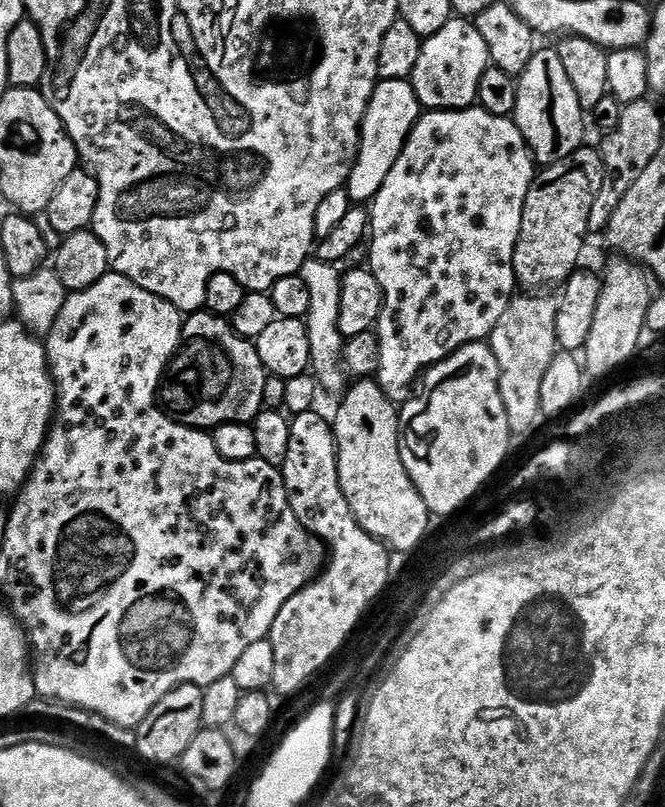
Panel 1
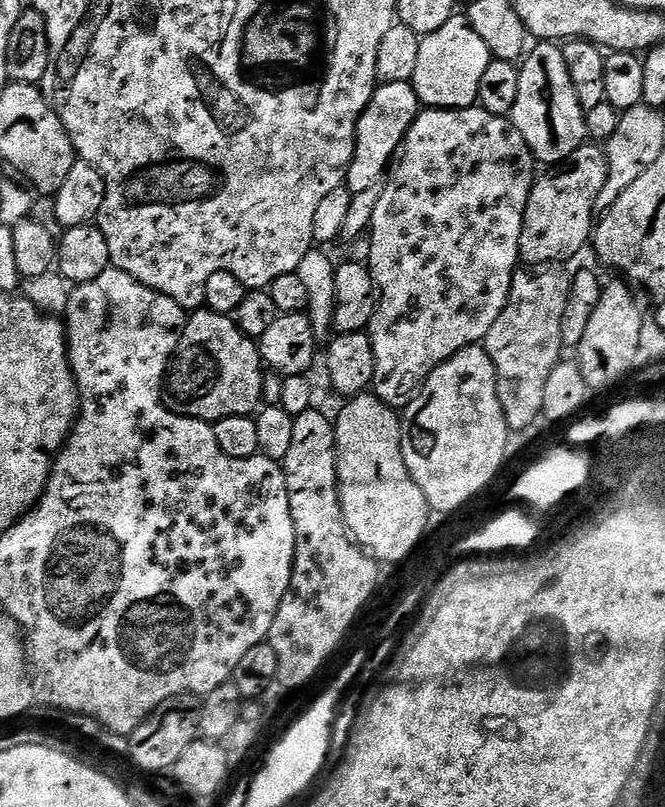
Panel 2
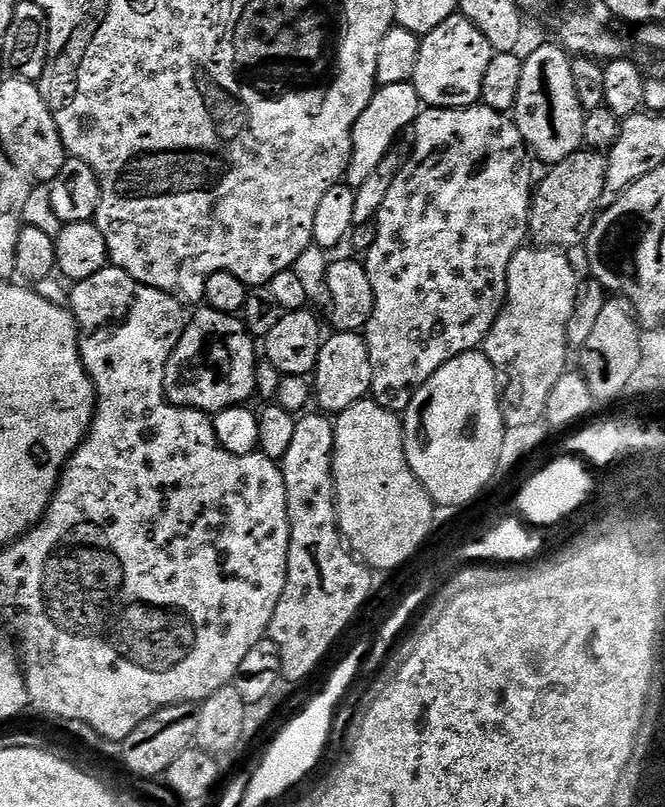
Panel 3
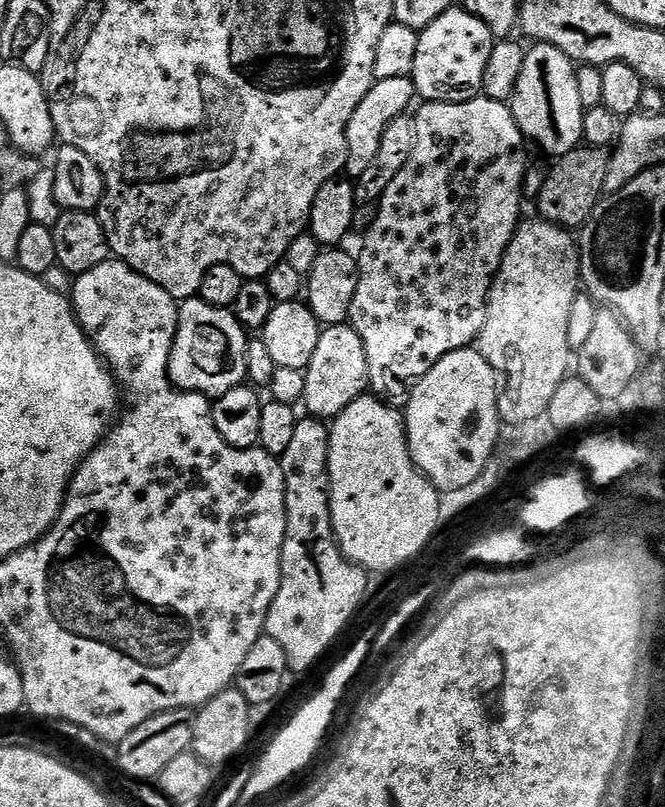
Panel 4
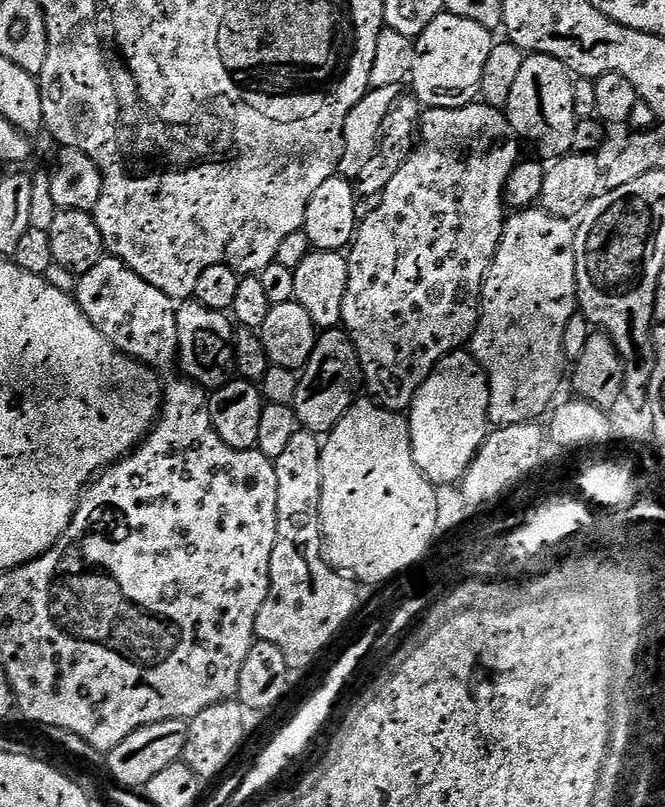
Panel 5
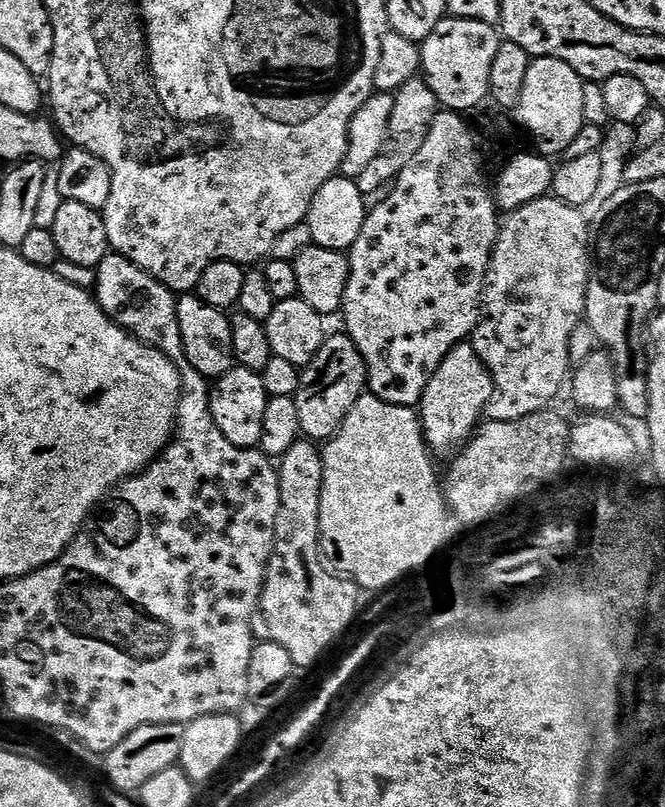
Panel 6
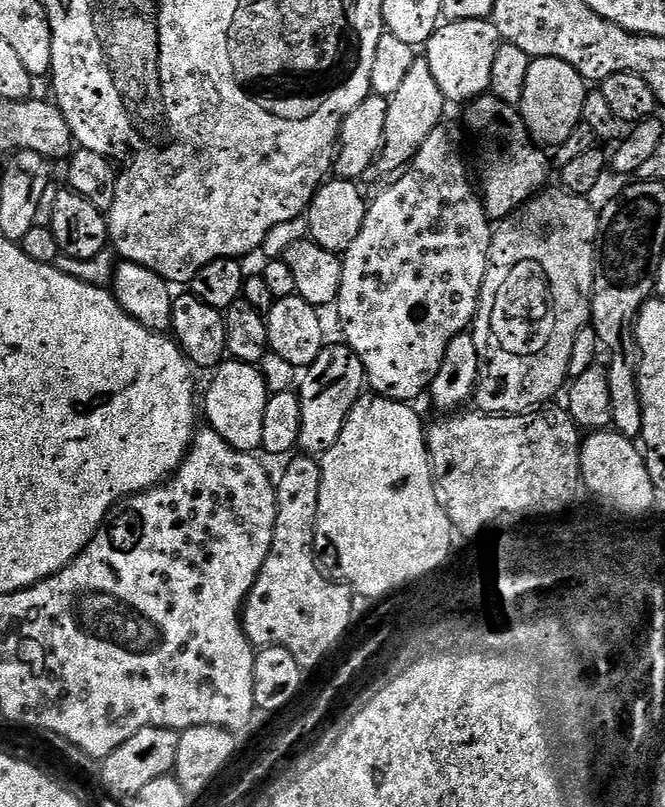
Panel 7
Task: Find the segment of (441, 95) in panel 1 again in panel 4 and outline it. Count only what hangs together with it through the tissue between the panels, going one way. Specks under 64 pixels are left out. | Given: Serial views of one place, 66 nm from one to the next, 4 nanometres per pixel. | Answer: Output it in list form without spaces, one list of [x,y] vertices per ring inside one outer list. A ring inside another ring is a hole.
[[[459,6],[448,8],[419,33],[418,54],[410,77],[424,102],[470,102],[484,90],[486,62],[490,62],[494,37],[490,26]]]

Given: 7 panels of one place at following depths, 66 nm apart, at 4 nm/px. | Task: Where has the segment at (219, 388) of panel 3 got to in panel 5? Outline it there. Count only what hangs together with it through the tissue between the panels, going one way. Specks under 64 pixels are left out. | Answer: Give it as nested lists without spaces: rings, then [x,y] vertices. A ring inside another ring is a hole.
[[[193,298],[185,300],[177,307],[178,318],[178,368],[194,384],[205,390],[221,388],[233,379],[236,372],[236,342],[234,324],[225,313],[210,310],[205,304]]]

